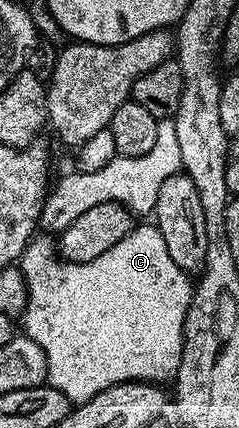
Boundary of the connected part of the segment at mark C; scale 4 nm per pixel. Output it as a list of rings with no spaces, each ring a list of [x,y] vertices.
[[[138,223],[123,242],[99,254],[99,258],[82,264],[70,264],[60,259],[54,248],[54,237],[44,235],[38,235],[28,244],[19,267],[29,291],[23,313],[23,332],[38,344],[47,358],[48,387],[59,390],[74,405],[79,405],[128,380],[172,381],[179,370],[185,345],[185,319],[193,301],[195,284],[190,273],[175,266],[156,223]]]

